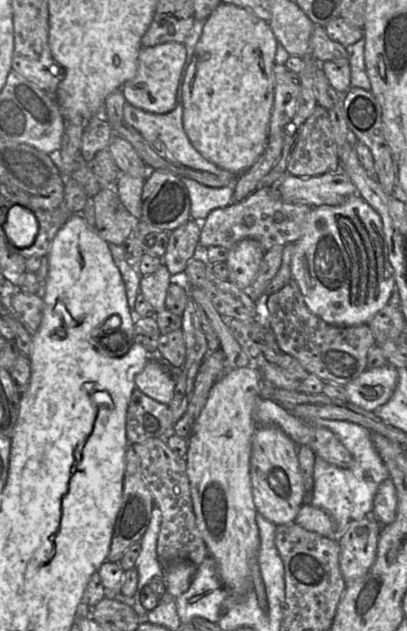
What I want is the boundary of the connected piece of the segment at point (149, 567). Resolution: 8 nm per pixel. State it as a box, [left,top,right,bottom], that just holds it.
[134,506,164,598]

